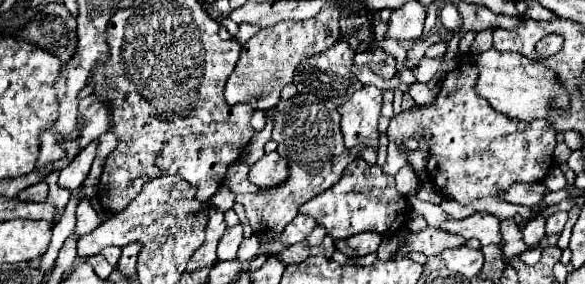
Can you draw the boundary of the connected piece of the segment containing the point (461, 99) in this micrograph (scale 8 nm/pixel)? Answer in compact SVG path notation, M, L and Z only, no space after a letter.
M459 61L457 67L445 75L433 105L399 111L387 129L391 141L421 135L421 131L431 133L427 171L433 183L439 185L443 197L461 205L487 195L499 195L515 183L543 181L549 173L547 167L553 165L553 149L557 145L555 129L547 121L511 121L475 93L475 83L477 69L469 61Z

